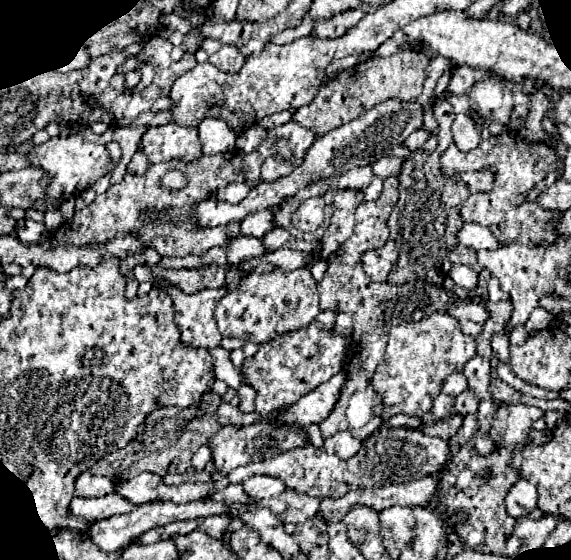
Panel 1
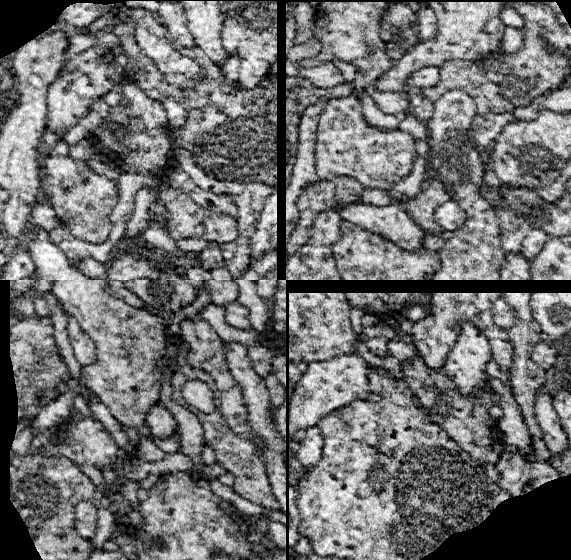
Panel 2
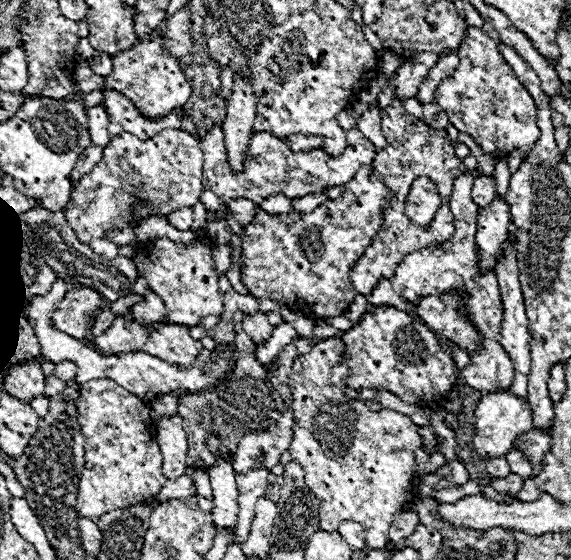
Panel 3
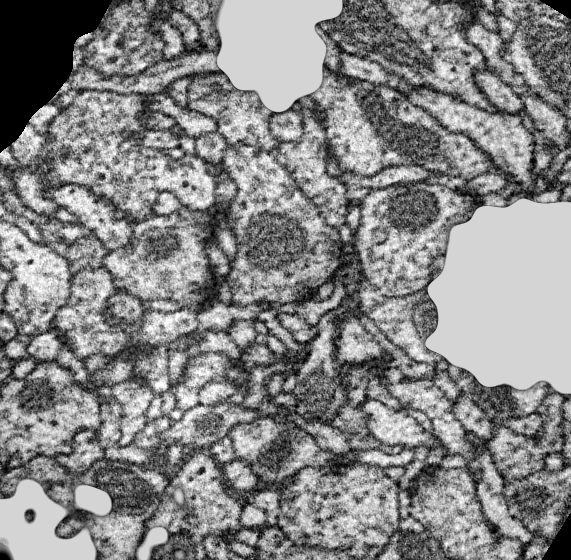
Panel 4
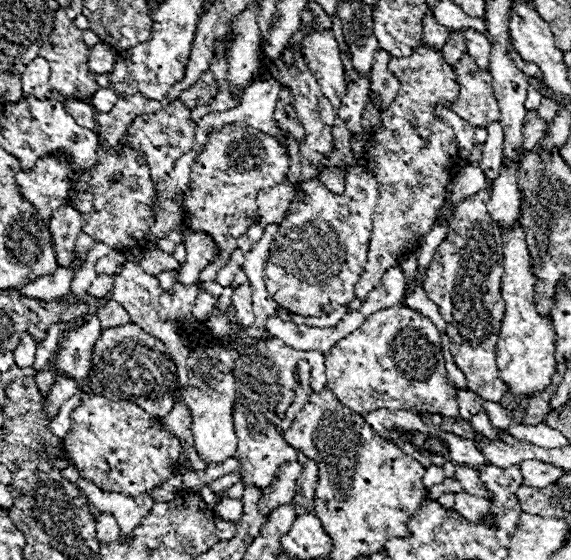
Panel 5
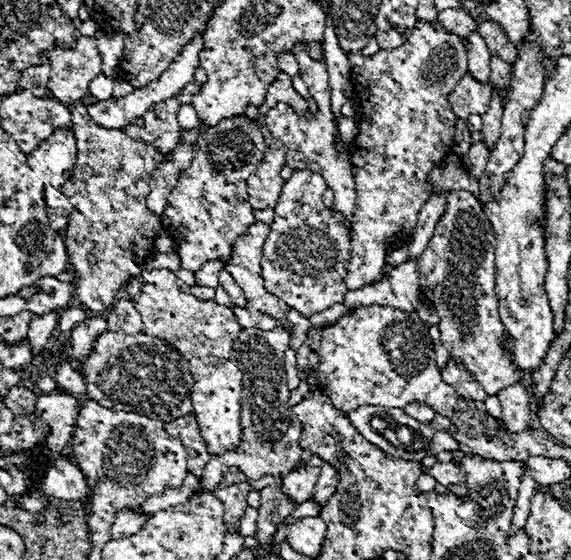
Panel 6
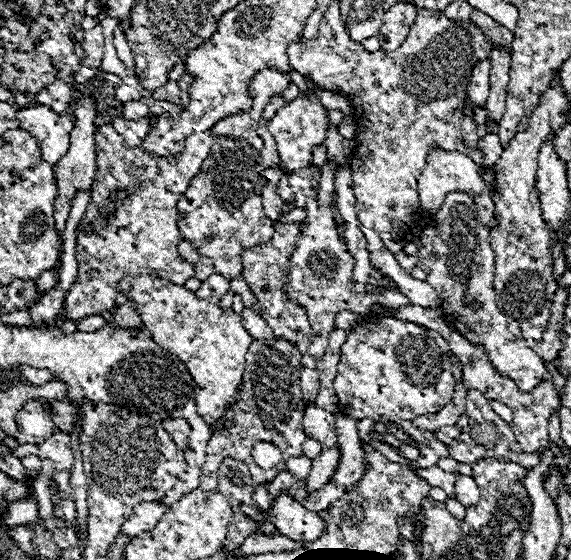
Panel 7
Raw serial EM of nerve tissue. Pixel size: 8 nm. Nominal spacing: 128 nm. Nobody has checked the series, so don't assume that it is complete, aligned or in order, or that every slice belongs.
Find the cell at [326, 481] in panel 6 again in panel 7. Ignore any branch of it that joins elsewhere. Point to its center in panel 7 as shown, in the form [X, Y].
[353, 466]

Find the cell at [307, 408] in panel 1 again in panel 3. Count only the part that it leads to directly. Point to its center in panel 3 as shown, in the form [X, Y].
[151, 310]

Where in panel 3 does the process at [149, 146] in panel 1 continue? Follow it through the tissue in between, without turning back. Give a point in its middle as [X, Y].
[484, 191]

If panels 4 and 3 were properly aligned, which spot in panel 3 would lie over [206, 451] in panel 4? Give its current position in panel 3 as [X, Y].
[98, 302]

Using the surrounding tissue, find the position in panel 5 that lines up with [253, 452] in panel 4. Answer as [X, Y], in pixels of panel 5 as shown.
[122, 342]

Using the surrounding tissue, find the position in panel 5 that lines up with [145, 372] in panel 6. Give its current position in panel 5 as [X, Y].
[137, 366]

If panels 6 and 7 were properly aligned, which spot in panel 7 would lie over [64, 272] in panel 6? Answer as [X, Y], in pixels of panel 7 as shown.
[64, 270]

